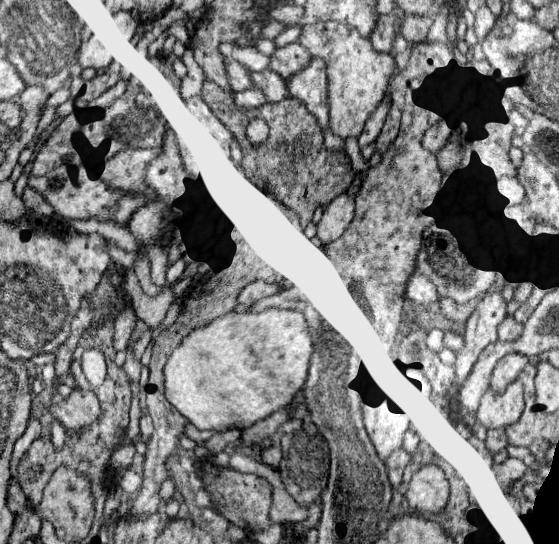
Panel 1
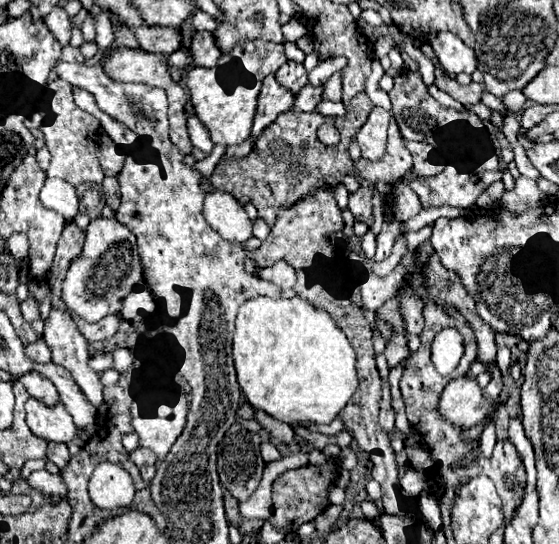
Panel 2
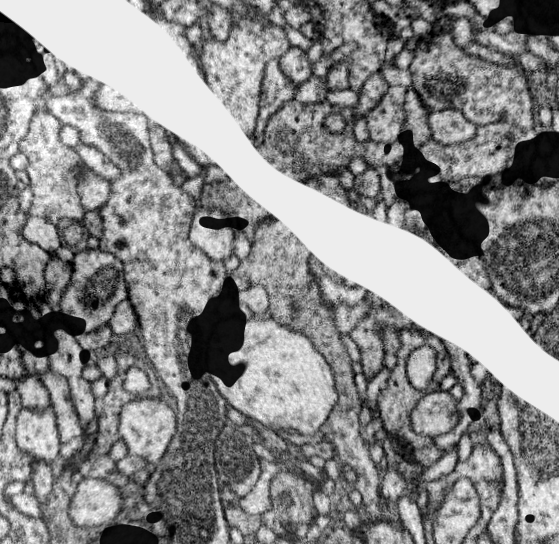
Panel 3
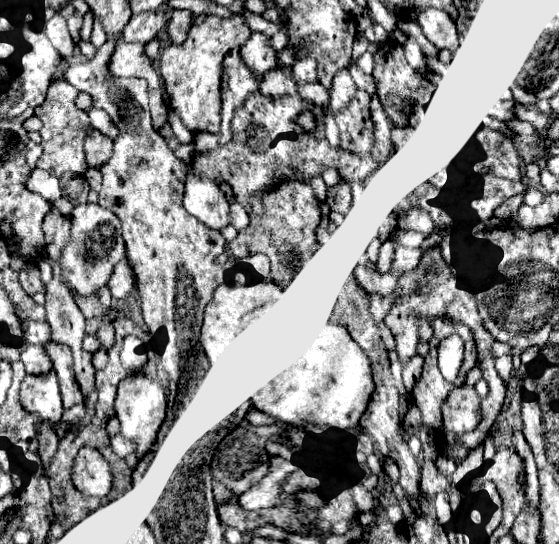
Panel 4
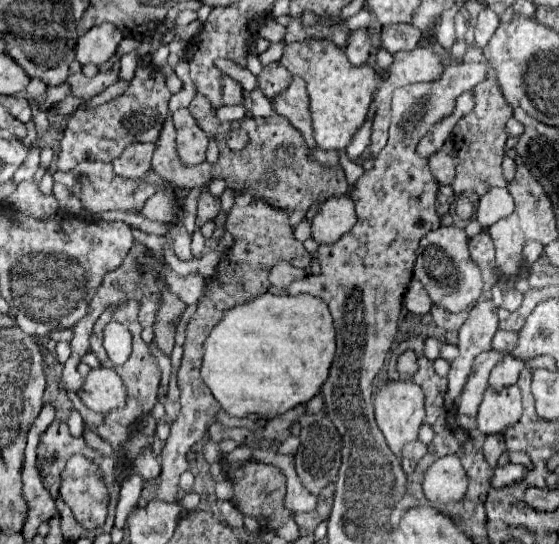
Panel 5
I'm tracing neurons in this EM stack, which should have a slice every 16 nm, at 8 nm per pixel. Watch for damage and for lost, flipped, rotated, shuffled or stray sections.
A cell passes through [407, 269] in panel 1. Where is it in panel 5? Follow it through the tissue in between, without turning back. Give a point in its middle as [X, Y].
[363, 280]

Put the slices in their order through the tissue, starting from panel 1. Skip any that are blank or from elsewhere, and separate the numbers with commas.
1, 2, 5, 3, 4

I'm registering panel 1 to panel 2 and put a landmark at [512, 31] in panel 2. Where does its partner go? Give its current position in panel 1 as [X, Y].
[42, 22]

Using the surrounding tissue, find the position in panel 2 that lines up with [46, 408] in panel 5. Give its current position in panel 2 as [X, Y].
[518, 426]

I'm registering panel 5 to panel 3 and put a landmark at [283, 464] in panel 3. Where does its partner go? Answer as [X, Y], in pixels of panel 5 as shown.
[268, 455]

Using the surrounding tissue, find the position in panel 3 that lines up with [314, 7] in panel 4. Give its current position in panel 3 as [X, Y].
[344, 19]

